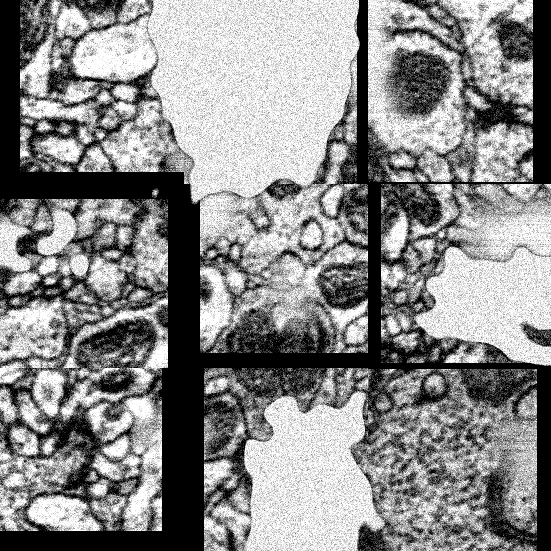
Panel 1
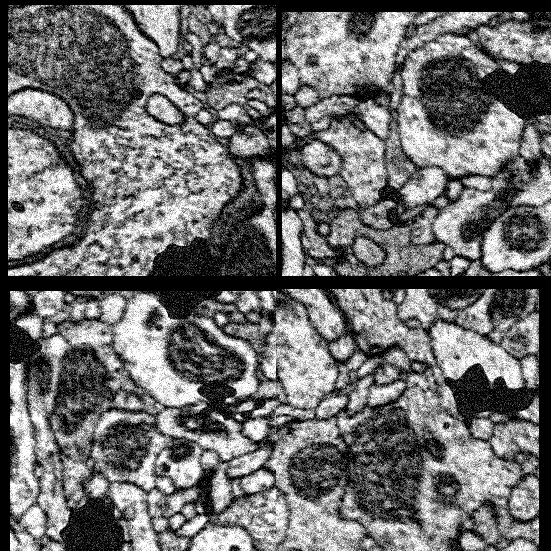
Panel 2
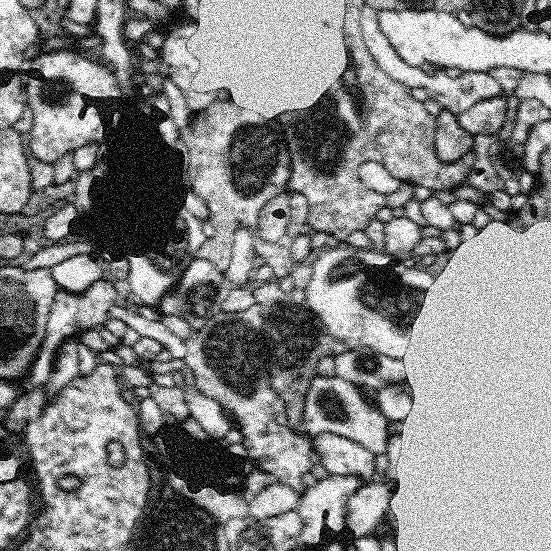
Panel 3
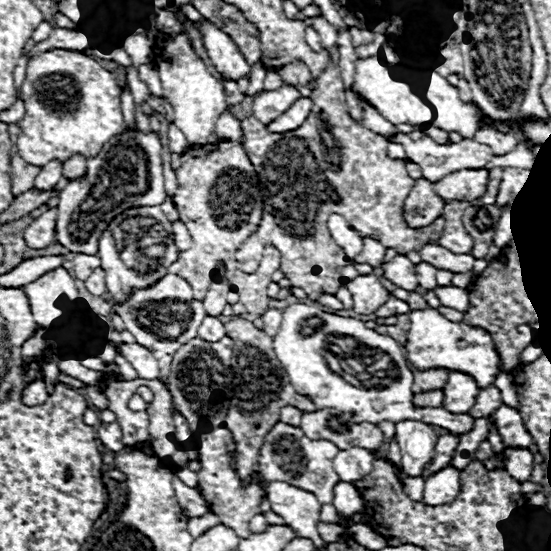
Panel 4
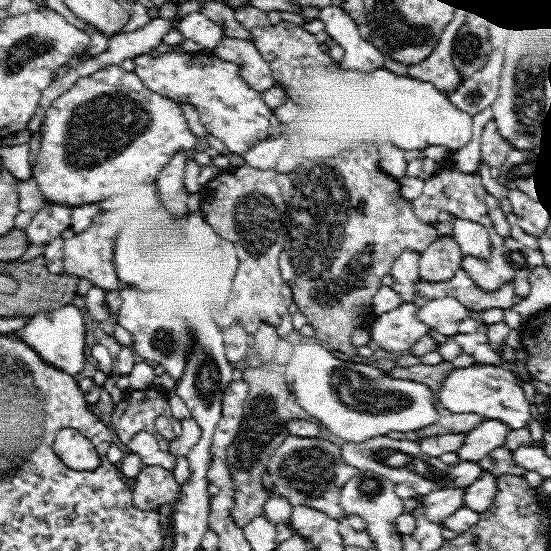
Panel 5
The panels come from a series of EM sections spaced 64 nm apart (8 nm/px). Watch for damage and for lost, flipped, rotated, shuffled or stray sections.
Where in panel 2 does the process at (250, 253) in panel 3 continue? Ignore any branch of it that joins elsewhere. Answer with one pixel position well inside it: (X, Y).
(50, 299)

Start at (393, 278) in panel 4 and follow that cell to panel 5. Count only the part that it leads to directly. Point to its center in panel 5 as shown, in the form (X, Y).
(442, 315)

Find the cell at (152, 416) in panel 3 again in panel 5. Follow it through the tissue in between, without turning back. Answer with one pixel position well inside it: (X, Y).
(131, 466)

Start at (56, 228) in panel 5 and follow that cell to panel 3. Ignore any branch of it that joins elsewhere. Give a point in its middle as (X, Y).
(64, 169)

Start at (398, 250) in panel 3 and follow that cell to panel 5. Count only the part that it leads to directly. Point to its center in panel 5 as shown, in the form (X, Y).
(395, 330)

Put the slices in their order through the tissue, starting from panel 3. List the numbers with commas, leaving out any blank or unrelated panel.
3, 4, 1, 2, 5

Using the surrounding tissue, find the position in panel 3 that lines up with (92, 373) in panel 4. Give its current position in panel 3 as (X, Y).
(123, 348)

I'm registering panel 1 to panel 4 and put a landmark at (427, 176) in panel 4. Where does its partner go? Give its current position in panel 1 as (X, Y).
(89, 135)

